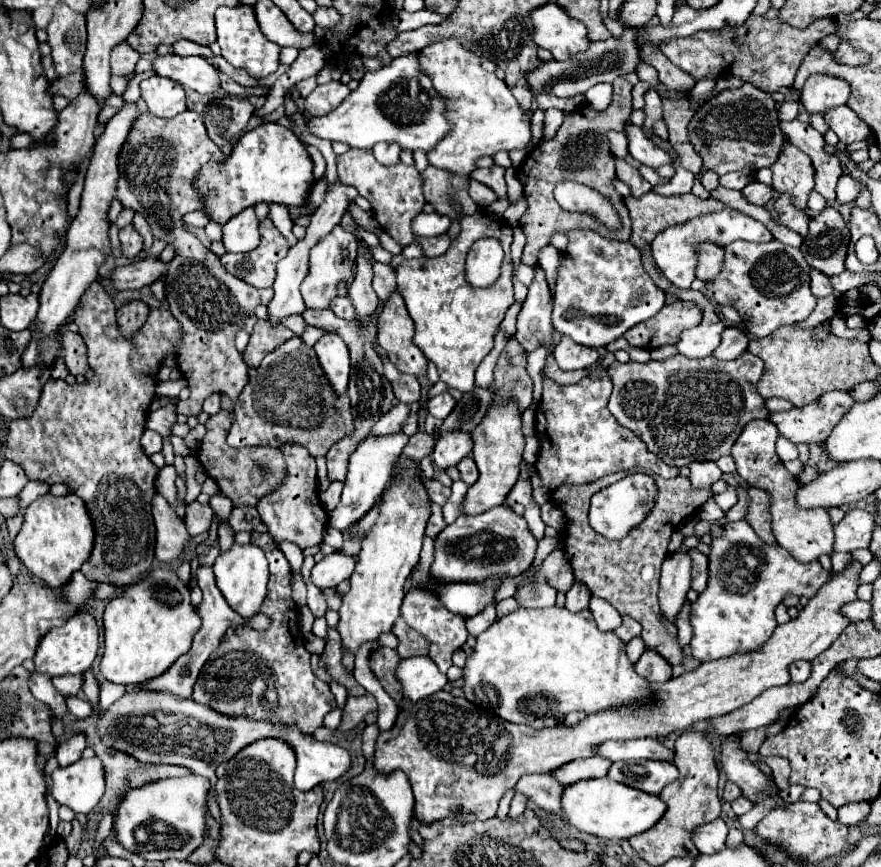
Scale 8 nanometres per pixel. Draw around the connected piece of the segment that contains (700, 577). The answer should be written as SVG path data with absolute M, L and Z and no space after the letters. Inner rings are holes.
M692 549L692 589L704 591L708 585L708 557L704 557L698 549Z

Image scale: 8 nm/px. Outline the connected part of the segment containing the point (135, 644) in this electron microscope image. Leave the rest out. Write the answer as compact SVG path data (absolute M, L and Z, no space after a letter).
M154 569L146 579L138 581L134 587L126 587L122 595L114 597L104 609L104 655L100 669L106 681L122 685L140 685L148 679L162 675L180 655L184 655L192 637L200 627L200 617L192 609L190 589L182 585L178 575L170 569Z

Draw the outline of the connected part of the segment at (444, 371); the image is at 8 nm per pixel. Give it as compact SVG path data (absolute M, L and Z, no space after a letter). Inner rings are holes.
M482 211L460 221L462 231L452 241L450 249L440 257L408 259L396 269L398 291L402 293L408 313L416 325L414 343L422 349L426 359L438 367L440 381L462 393L474 389L474 373L480 361L490 353L498 323L506 309L514 303L512 291L512 227L504 221L490 221ZM482 237L496 237L504 247L504 261L498 281L486 289L474 289L464 279L464 261L474 241Z

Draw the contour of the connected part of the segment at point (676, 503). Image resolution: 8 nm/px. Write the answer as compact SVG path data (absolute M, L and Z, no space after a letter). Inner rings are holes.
M620 471L594 481L594 483L584 483L584 485L572 485L564 483L550 493L550 499L554 505L560 507L560 511L566 517L566 527L560 533L560 539L564 541L564 553L570 559L570 565L574 569L576 581L584 583L592 595L602 597L610 601L620 615L630 615L642 625L642 639L648 649L658 651L670 665L680 665L684 661L684 651L678 645L676 637L676 625L670 623L658 605L658 581L660 581L660 567L662 561L666 559L668 551L666 545L670 541L670 535L676 531L676 527L694 515L708 497L712 497L712 491L694 491L690 487L690 481L686 477L674 477L674 479L662 479L662 477L645 472L650 475L658 487L658 495L654 499L654 507L650 509L648 517L632 527L624 539L606 539L600 533L592 529L588 523L588 507L590 507L590 497L592 493L600 491L602 487L616 483L630 473L637 471Z

